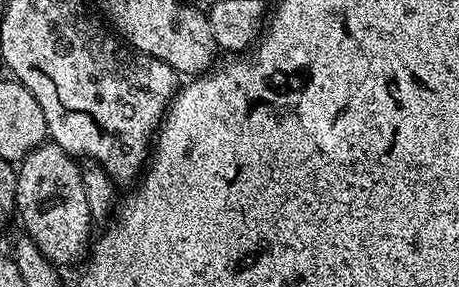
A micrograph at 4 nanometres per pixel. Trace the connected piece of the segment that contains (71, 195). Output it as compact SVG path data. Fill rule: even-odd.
M51 141L34 148L18 164L16 211L24 222L23 234L29 235L40 252L57 265L79 264L90 251L94 220L90 205L86 205L80 168L81 164L73 156Z

